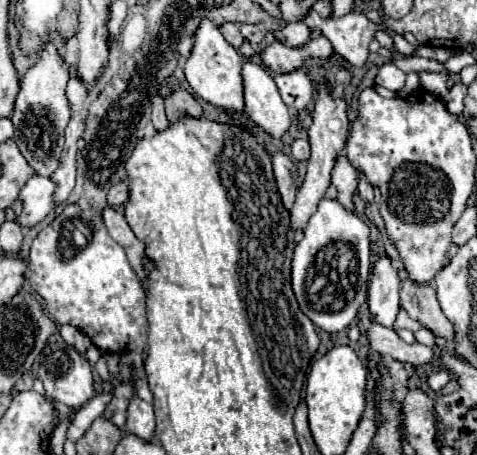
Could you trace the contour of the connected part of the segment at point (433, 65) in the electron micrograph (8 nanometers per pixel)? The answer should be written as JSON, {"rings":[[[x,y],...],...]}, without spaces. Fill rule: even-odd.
{"rings":[[[405,57],[393,61],[393,63],[406,74],[412,71],[432,71],[435,73],[441,73],[444,71],[443,63],[436,60],[429,60],[420,57]]]}

